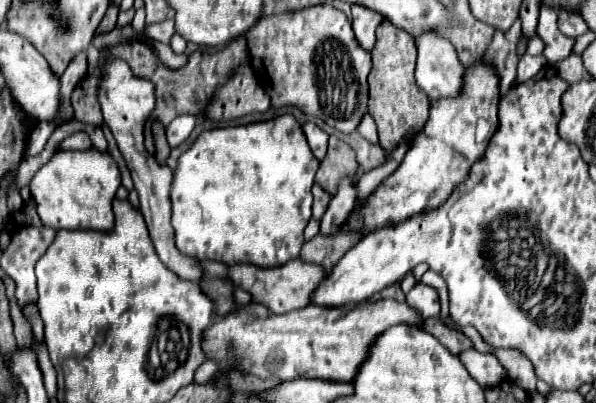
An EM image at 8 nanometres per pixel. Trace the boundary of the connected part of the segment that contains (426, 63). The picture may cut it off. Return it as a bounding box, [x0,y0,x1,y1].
[414,33,464,99]

